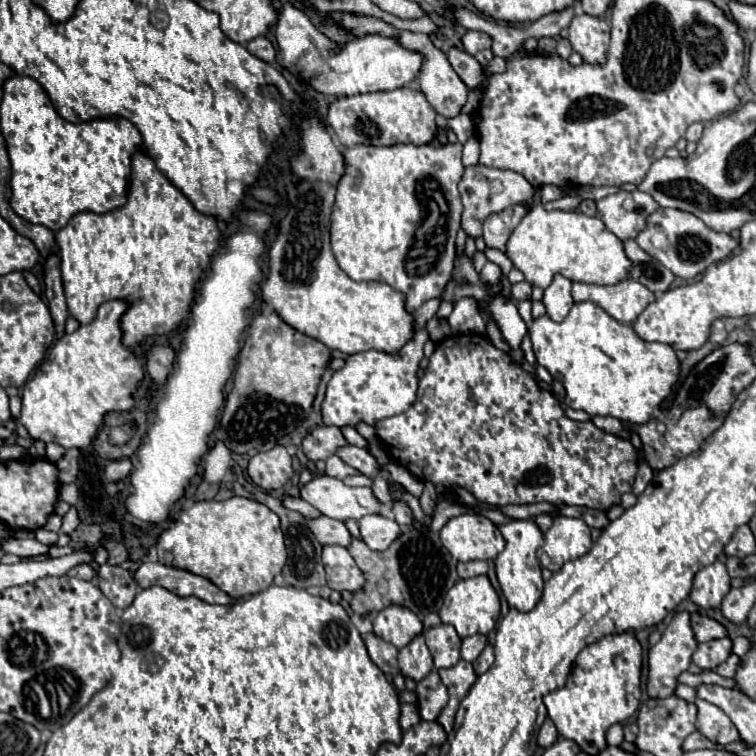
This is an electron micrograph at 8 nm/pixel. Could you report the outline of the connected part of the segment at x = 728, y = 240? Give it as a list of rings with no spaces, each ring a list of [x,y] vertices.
[[[675,208],[655,210],[655,214],[647,218],[647,226],[637,234],[635,242],[655,260],[667,266],[667,270],[671,270],[675,276],[685,280],[695,278],[713,262],[727,258],[739,244],[729,234],[719,234],[711,230],[705,222],[699,222],[699,218],[695,218],[693,214],[687,214],[685,210],[675,210]]]

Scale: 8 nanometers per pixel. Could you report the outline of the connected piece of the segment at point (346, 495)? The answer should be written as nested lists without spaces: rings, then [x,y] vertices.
[[[331,476],[313,478],[301,488],[301,498],[335,520],[359,520],[367,514],[379,514],[381,510],[381,502],[371,488],[351,488]]]

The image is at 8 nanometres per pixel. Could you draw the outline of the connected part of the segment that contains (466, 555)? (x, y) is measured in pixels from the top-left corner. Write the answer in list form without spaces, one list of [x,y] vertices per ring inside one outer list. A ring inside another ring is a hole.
[[[459,514],[449,518],[439,538],[449,554],[459,562],[493,560],[505,548],[499,528],[485,516]]]

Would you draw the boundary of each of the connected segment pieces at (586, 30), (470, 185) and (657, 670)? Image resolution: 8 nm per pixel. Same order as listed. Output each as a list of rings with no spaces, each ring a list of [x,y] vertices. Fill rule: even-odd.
[[[579,14],[569,24],[569,42],[585,64],[603,64],[609,48],[609,24],[601,18]]]
[[[481,164],[469,166],[463,172],[463,178],[459,182],[459,192],[463,200],[463,218],[461,218],[461,228],[465,230],[467,236],[479,238],[481,236],[481,226],[483,220],[495,212],[505,210],[507,206],[519,204],[519,202],[531,202],[535,188],[517,172],[511,170],[499,170],[499,168],[487,168]]]
[[[677,612],[669,622],[669,626],[665,628],[661,640],[649,650],[649,684],[647,684],[649,698],[673,696],[677,686],[677,676],[689,668],[695,650],[697,650],[697,640],[689,622],[689,612]]]

